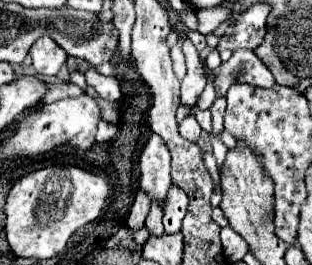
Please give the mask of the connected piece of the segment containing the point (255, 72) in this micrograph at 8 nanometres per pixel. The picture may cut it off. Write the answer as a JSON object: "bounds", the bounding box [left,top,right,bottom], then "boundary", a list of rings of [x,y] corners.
{"bounds":[203,49,275,97],"boundary":[[[237,49],[229,61],[223,61],[219,65],[219,69],[213,69],[213,71],[203,69],[203,75],[205,77],[213,75],[217,97],[227,93],[227,89],[231,87],[231,79],[235,79],[239,83],[255,85],[255,87],[273,87],[275,85],[271,71],[249,49]]]}

